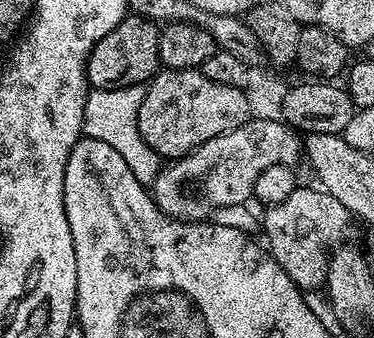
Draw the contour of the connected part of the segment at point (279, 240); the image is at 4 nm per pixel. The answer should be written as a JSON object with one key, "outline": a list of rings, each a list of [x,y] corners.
{"outline":[[[299,187],[284,199],[284,203],[269,206],[264,213],[269,256],[298,284],[303,291],[314,291],[325,286],[328,248],[349,242],[354,233],[355,218],[339,200],[321,187]]]}

